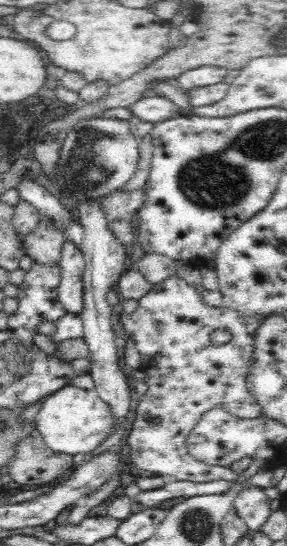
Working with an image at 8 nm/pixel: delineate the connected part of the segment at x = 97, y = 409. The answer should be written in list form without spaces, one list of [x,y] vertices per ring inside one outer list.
[[[63,385],[63,388],[52,393],[43,402],[36,416],[37,434],[43,437],[45,444],[53,451],[63,454],[86,454],[97,448],[112,432],[113,415],[97,391],[83,390],[73,385]]]

